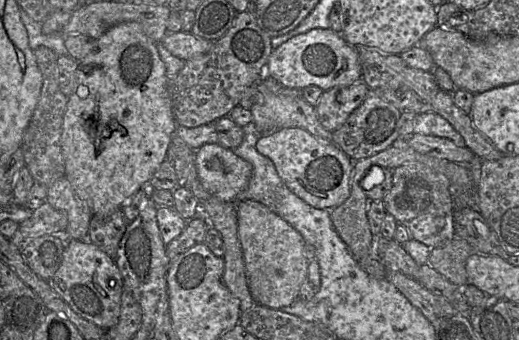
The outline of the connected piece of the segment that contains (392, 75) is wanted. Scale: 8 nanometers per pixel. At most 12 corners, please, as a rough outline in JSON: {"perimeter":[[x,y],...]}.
{"perimeter":[[357,48],[361,81],[400,112],[443,117],[481,160],[503,154],[433,71]]}

